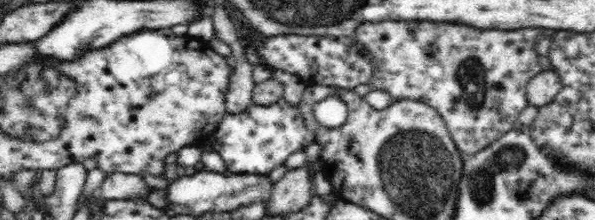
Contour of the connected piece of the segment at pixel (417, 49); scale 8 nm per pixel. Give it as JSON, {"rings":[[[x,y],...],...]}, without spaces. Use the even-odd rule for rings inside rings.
{"rings":[[[380,21],[362,23],[353,40],[373,55],[376,70],[368,82],[371,90],[384,90],[394,100],[412,99],[433,106],[448,127],[457,149],[473,155],[506,131],[514,130],[518,115],[527,107],[527,83],[542,71],[536,43],[544,34],[538,28],[478,30],[474,26],[434,21]]]}

